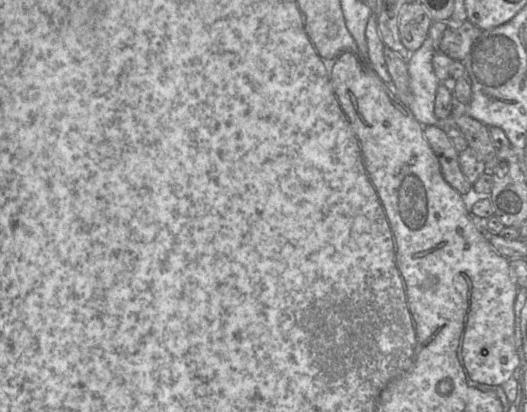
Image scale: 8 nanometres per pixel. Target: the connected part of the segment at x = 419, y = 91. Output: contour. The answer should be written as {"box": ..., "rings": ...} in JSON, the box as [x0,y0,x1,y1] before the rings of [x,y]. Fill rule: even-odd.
{"box":[407,35,455,130],"rings":[[[428,35],[422,46],[408,59],[411,103],[407,107],[422,126],[435,125],[448,130],[455,127],[453,119],[438,119],[434,113],[436,93],[440,82],[433,69],[433,54],[432,40]]]}

